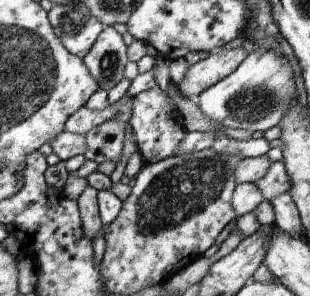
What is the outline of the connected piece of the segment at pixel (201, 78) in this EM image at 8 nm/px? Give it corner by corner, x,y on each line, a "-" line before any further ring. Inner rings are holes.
243,47
222,49
210,54
208,58
195,63
185,73
185,79
178,85
179,93
190,100
198,100
202,91
215,85
230,73
233,73
247,57

